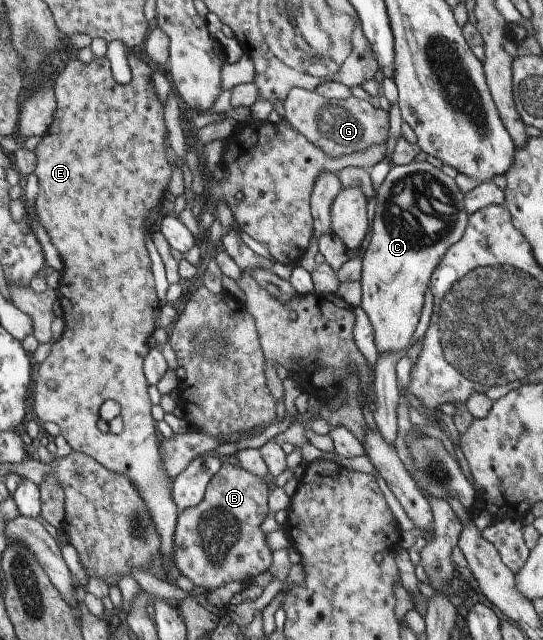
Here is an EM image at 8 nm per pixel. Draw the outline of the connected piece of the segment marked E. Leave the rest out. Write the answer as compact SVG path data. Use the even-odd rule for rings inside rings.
M128 55L128 65L131 69L132 79L130 83L119 84L111 74L111 64L106 56L93 59L89 64L81 61L62 62L59 72L56 74L53 82L54 96L57 107L53 114L53 121L49 125L48 130L44 133L43 139L37 147L35 147L35 155L37 155L37 166L35 167L35 175L39 179L39 192L36 198L36 214L39 217L39 223L45 227L51 243L61 256L63 269L61 270L61 280L58 287L58 299L61 302L63 312L62 319L65 320L65 331L61 335L61 339L53 345L49 357L36 364L34 368L33 384L35 392L33 393L33 409L37 419L43 422L52 421L59 427L60 434L67 440L72 447L72 451L85 453L95 461L98 461L103 467L113 471L113 473L121 473L127 475L129 481L133 483L133 487L137 489L139 497L143 499L143 503L149 509L149 515L155 523L155 529L161 537L161 558L160 566L172 555L174 545L174 531L177 523L177 506L171 499L171 483L169 481L169 473L163 465L163 457L159 453L159 442L157 442L157 425L151 416L151 400L147 391L148 381L144 374L144 361L149 353L149 337L155 329L155 313L161 308L159 305L159 297L155 291L154 275L152 272L152 261L145 245L145 235L149 230L147 226L147 211L153 211L157 205L163 203L165 192L168 190L169 181L171 181L171 173L173 173L167 153L165 153L165 139L167 139L167 128L165 127L165 111L164 105L157 99L155 89L153 89L153 80L151 67L141 61L137 55ZM113 399L121 405L121 417L123 417L123 431L119 434L103 433L97 427L99 420L99 409L101 405Z

